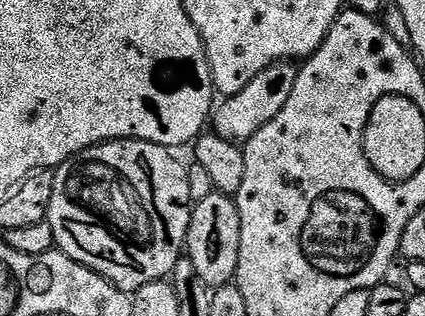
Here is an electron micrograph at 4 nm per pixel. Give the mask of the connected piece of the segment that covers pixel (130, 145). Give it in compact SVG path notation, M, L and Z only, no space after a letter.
M119 138L117 142L101 142L99 146L88 148L76 156L72 156L63 166L54 170L54 187L52 188L52 204L46 217L52 228L54 245L67 254L72 260L84 264L88 269L95 270L100 276L104 276L112 285L127 292L133 292L144 288L144 284L152 284L169 279L173 275L176 264L184 256L186 249L186 237L190 227L190 212L192 203L188 192L188 176L186 166L178 163L173 158L171 151L165 146L157 146L151 142L141 142L135 138Z

